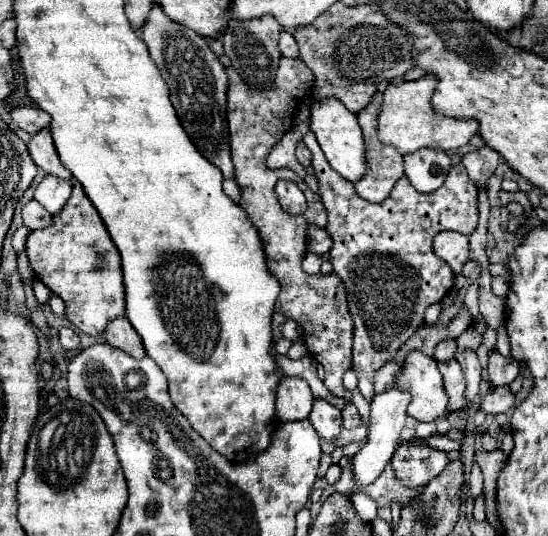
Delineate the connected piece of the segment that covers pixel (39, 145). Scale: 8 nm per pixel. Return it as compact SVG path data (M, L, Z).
M43 129L41 133L31 135L31 141L27 143L27 149L29 149L29 155L31 155L33 163L39 169L43 169L45 173L61 177L61 179L67 179L67 181L73 179L71 173L59 161L59 155L57 155L57 149L53 145L49 129Z

